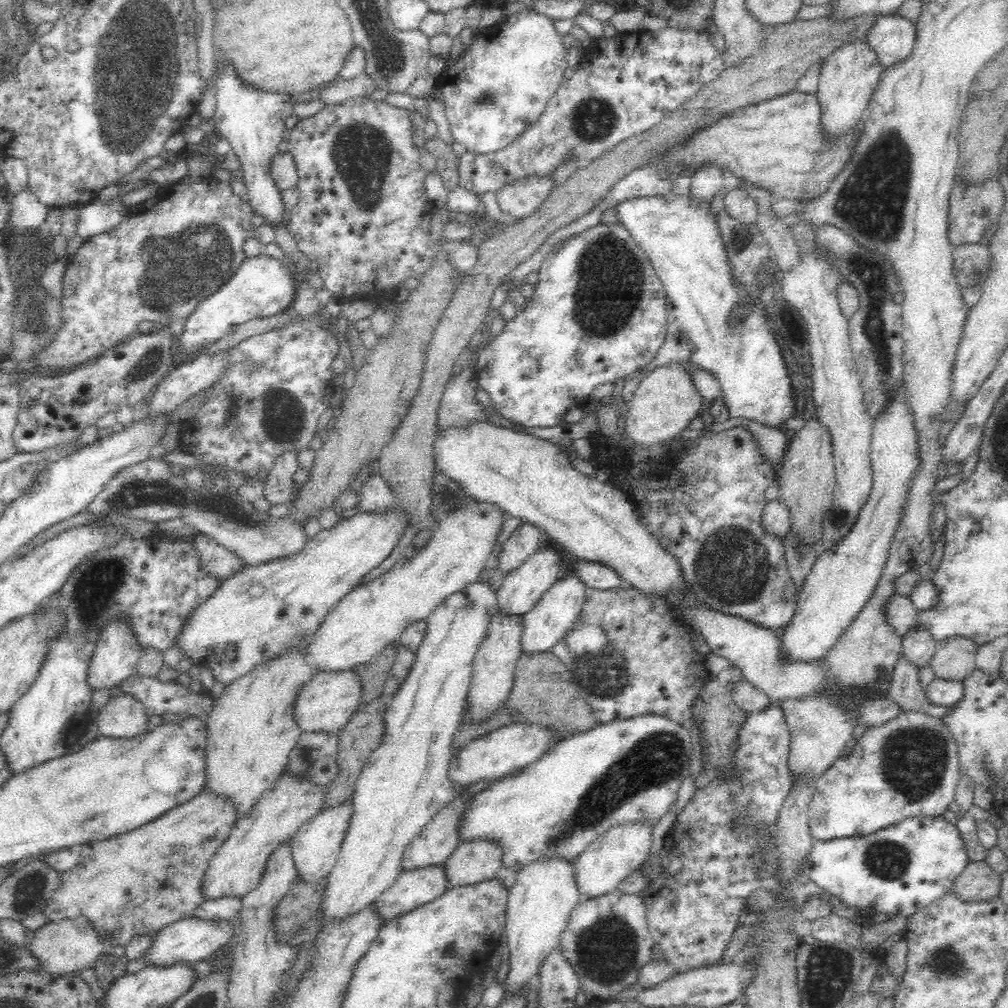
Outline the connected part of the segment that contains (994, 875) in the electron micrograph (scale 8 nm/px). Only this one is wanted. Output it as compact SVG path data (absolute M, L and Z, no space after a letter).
M974 861L954 881L953 891L968 902L984 902L1000 898L1003 875L996 872L987 862Z

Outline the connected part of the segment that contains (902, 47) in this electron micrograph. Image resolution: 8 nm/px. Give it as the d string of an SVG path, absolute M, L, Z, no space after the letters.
M902 15L882 17L867 34L868 42L878 53L884 67L899 63L912 52L916 37L916 25Z

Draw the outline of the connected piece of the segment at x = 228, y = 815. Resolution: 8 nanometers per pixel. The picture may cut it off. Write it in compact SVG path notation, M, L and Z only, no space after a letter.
M204 789L201 794L192 798L183 805L176 806L172 810L169 810L166 814L156 818L148 824L139 826L138 828L128 830L128 832L114 834L110 838L104 838L104 840L90 840L90 842L84 843L80 847L81 859L80 862L74 867L74 870L59 873L58 886L56 892L52 897L50 903L44 907L47 914L47 920L58 920L58 918L74 918L74 916L86 916L89 918L94 927L100 931L101 935L110 940L111 946L125 946L126 942L130 940L130 936L134 933L140 933L141 931L148 931L149 929L156 929L160 931L166 926L172 924L180 918L190 917L195 914L196 908L202 904L205 899L203 889L203 878L207 873L210 866L211 858L215 855L215 852L219 849L219 846L230 836L234 825L239 821L239 806L235 801L235 798L228 797L222 794L216 794L216 791L212 789Z

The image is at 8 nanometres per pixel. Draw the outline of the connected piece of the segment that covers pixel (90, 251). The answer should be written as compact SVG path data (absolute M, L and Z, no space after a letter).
M209 174L206 177L187 175L165 189L158 188L155 196L146 200L142 205L136 205L132 208L130 216L116 230L110 230L106 234L100 234L100 236L94 236L94 238L86 240L78 252L70 256L63 284L64 288L61 292L61 299L64 302L64 323L66 325L64 325L63 331L58 333L55 343L52 343L41 354L42 366L53 369L55 367L67 368L89 364L102 356L106 349L110 349L116 343L135 334L137 332L136 327L143 321L150 321L159 325L188 318L194 313L200 302L206 300L211 294L218 292L218 289L232 278L232 275L248 258L246 252L244 252L244 243L249 238L253 238L255 225L256 219L250 202L246 202L238 194L234 194L232 186L229 183L222 182L214 174Z

